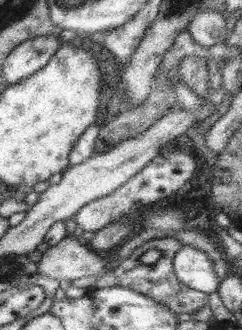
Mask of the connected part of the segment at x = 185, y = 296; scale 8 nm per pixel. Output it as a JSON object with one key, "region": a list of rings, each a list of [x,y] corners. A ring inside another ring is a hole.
{"region":[[[172,236],[145,240],[142,245],[132,250],[132,253],[113,269],[113,273],[116,276],[115,285],[137,291],[153,299],[154,302],[168,306],[169,309],[176,314],[179,312],[194,314],[200,307],[208,304],[208,294],[186,287],[186,285],[175,276],[173,270],[173,257],[182,246],[183,243],[180,243],[180,241]],[[148,249],[160,250],[161,256],[153,264],[145,265],[138,260],[138,257]]]}

